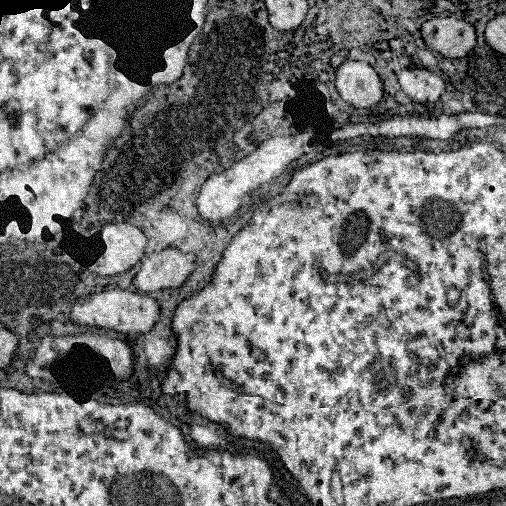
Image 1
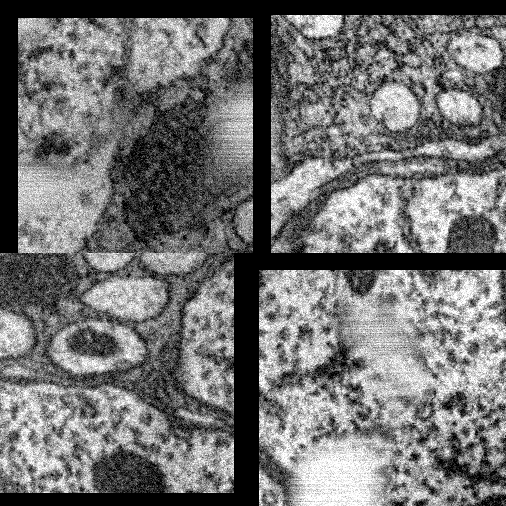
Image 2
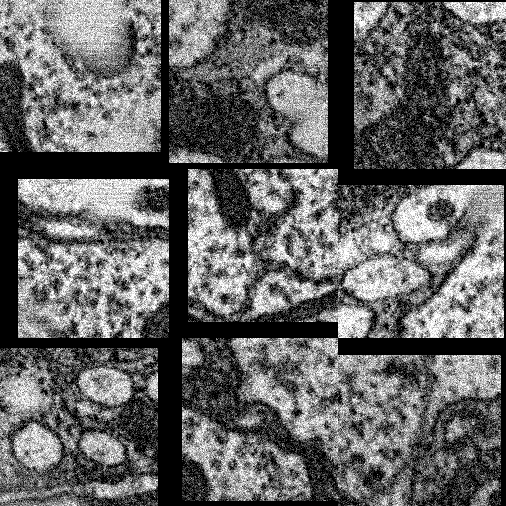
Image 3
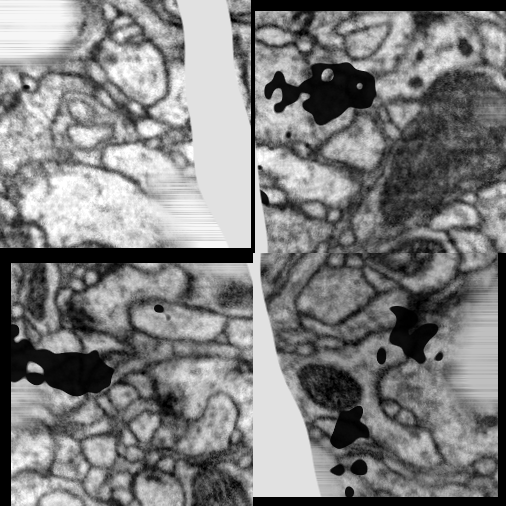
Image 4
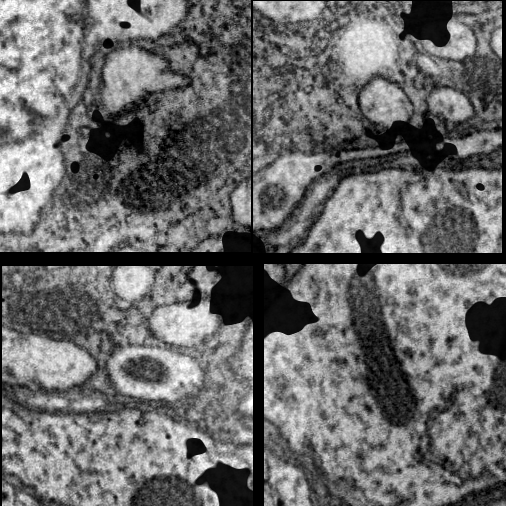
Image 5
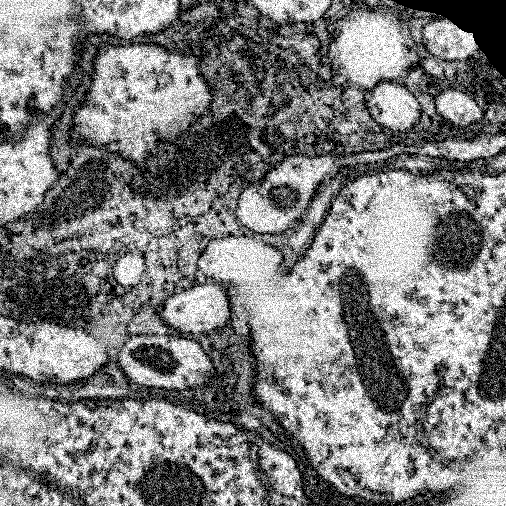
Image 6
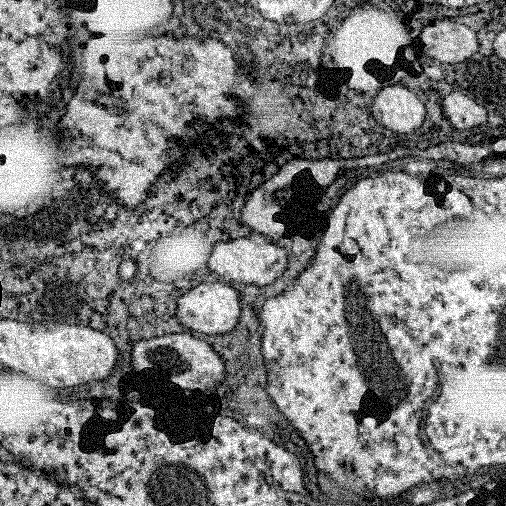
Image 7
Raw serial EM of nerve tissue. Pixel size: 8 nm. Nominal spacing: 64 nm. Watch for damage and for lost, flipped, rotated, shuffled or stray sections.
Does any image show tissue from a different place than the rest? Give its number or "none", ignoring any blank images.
4

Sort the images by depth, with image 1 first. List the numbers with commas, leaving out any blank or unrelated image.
1, 2, 3, 5, 6, 7

